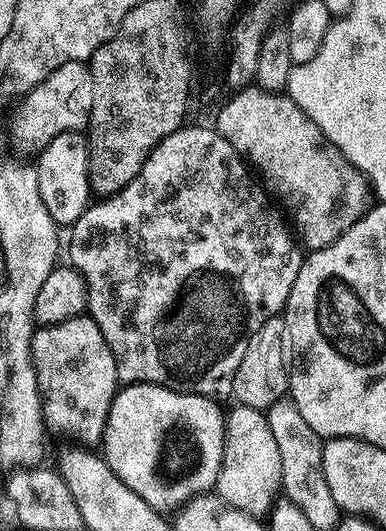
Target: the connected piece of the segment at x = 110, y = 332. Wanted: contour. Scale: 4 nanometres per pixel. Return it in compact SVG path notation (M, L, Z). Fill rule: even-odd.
M184 124L179 130L172 132L172 136L164 136L160 144L156 144L148 160L144 160L138 175L120 192L103 197L86 207L86 211L68 230L68 262L86 281L86 310L100 332L104 332L104 340L108 340L108 348L116 360L119 383L166 386L184 394L199 394L205 398L223 400L222 398L229 399L233 395L236 368L240 368L240 359L244 357L244 348L248 348L248 340L255 330L262 327L263 322L285 311L288 292L292 292L292 284L296 284L296 272L300 272L304 254L283 211L275 205L263 183L252 173L246 159L236 152L236 148L232 148L232 144L228 144L228 140L224 140L224 136L218 134L217 129L190 125Z

